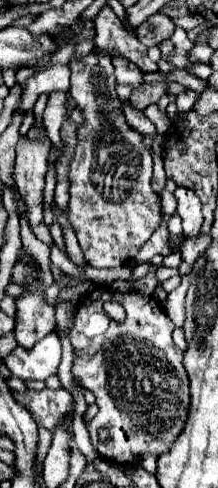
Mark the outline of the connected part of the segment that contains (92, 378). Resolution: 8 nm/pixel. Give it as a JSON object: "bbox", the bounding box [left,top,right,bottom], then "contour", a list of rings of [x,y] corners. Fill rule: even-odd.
{"bbox":[70,287,190,465],"contour":[[[96,287],[90,291],[82,303],[78,305],[78,313],[74,319],[74,327],[70,331],[70,341],[76,353],[76,359],[72,363],[72,375],[74,379],[80,379],[80,385],[96,395],[96,405],[100,407],[96,417],[88,423],[88,433],[92,447],[102,455],[106,461],[126,465],[126,463],[136,463],[138,457],[152,453],[160,455],[170,449],[174,439],[180,435],[186,415],[188,415],[188,403],[190,403],[190,383],[188,375],[182,367],[182,351],[174,347],[172,341],[172,329],[174,323],[168,319],[168,315],[162,311],[156,299],[140,295],[136,291],[128,293],[112,293],[118,303],[126,309],[126,319],[122,323],[112,321],[102,305],[104,301],[110,299],[108,289]],[[106,429],[108,439],[100,441],[98,431]]]}

